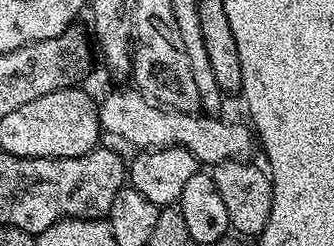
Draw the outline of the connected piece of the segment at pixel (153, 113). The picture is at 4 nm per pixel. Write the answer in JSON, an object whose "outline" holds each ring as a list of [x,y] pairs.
{"outline":[[[130,87],[101,98],[98,118],[107,134],[111,133],[112,136],[135,145],[135,150],[166,149],[169,145],[179,145],[182,149],[192,151],[194,158],[206,167],[249,158],[249,153],[256,149],[256,137],[249,124],[233,125],[230,121],[221,121],[223,118],[218,115],[181,113],[167,109],[154,104],[143,93]]]}

